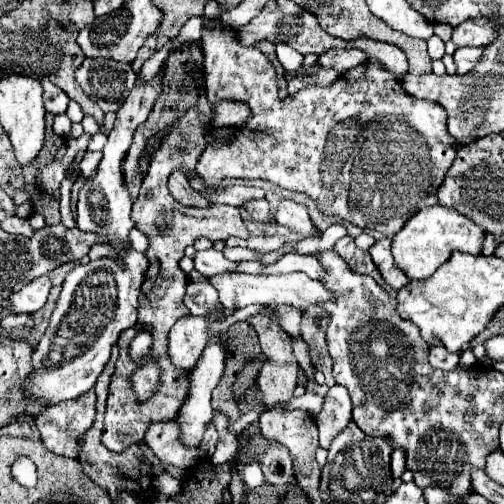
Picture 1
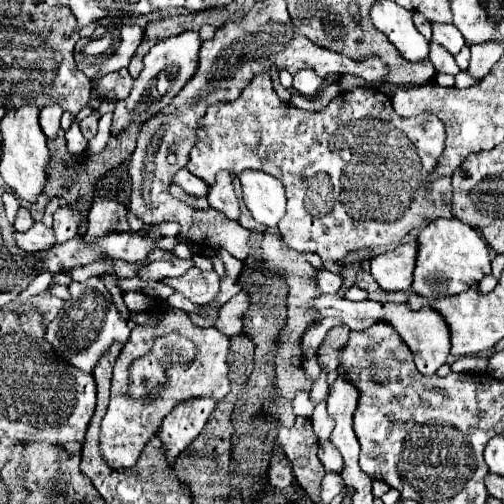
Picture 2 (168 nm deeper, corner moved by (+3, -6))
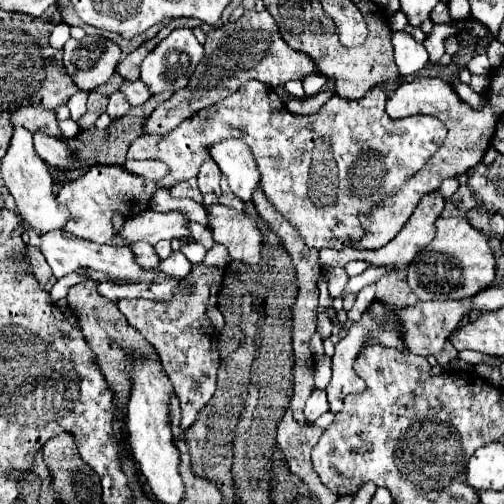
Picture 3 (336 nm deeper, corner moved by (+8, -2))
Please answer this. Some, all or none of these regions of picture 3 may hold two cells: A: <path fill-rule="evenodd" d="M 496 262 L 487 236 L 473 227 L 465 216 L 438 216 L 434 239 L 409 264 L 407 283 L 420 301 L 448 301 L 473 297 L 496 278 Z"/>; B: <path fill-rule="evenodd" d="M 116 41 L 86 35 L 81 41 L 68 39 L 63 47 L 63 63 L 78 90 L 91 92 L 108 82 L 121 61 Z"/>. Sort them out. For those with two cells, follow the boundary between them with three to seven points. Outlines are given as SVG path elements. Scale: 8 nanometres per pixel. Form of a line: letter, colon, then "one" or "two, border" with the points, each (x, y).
A: one
B: one

